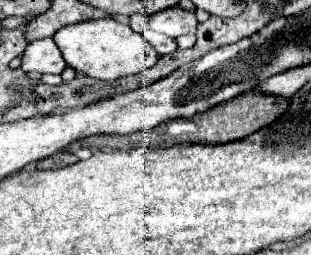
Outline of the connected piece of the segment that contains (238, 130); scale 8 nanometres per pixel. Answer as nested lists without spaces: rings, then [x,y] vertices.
[[[259,91],[241,93],[241,97],[235,97],[231,101],[215,105],[213,109],[207,109],[205,113],[195,115],[193,123],[199,127],[199,131],[193,133],[193,137],[187,137],[187,141],[217,145],[217,143],[229,143],[229,141],[243,139],[243,137],[259,131],[261,127],[269,125],[271,121],[275,121],[281,113],[287,111],[287,107],[289,107],[289,101],[283,97],[275,97],[275,95],[267,95],[267,93],[259,93]]]

